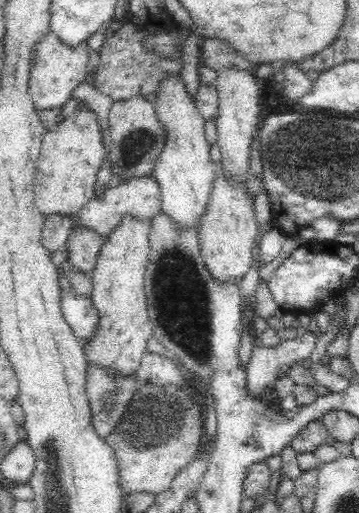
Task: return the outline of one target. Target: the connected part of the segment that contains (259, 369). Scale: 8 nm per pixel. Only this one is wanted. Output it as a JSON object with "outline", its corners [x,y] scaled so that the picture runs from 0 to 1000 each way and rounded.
{"outline":[[[877,641],[844,647],[830,659],[783,663],[769,674],[708,676],[685,719],[685,770],[702,778],[733,778],[780,731],[788,710],[841,708],[869,690],[886,653]]]}

